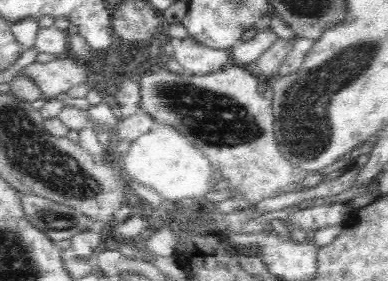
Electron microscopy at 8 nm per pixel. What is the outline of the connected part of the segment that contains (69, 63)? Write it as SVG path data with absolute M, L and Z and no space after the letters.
M55 58L41 63L35 61L24 68L42 90L43 99L55 99L59 94L67 93L74 86L85 84L89 80L89 70L75 58Z

